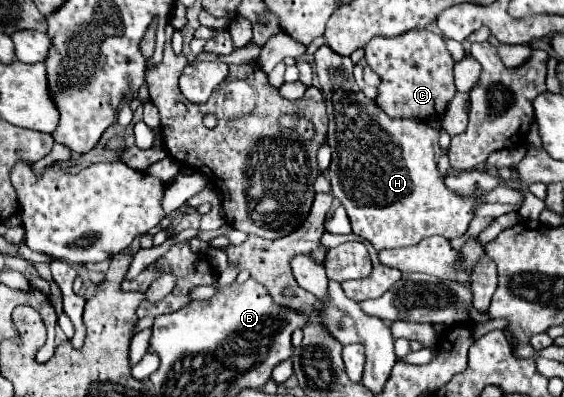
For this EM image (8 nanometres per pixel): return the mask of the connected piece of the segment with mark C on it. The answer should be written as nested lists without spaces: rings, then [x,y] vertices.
[[[410,30],[396,38],[374,38],[364,50],[368,66],[380,76],[376,104],[390,118],[410,118],[424,122],[444,116],[456,94],[456,86],[452,74],[454,58],[446,50],[442,36],[428,30]]]

